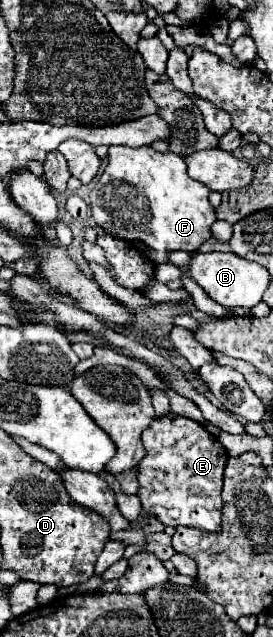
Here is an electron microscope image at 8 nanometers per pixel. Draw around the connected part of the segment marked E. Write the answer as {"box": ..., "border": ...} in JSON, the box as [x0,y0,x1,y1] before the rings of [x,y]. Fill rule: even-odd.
{"box":[137,413,227,531],"border":[[[167,413],[163,417],[157,417],[149,429],[141,435],[145,457],[141,459],[137,471],[139,491],[137,497],[141,501],[141,507],[147,515],[157,517],[159,523],[165,527],[193,527],[201,531],[219,531],[221,529],[221,487],[223,487],[223,469],[227,463],[227,451],[225,447],[197,421],[189,417],[181,417],[175,413]]]}

